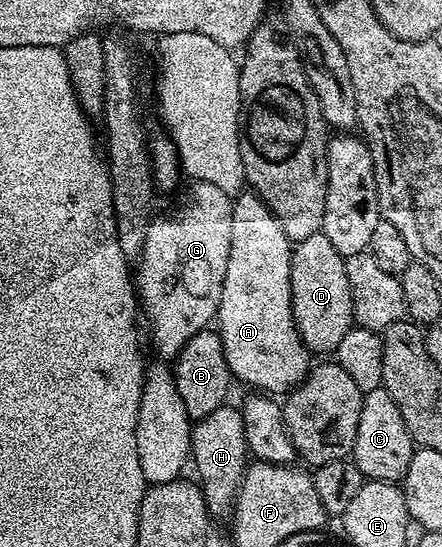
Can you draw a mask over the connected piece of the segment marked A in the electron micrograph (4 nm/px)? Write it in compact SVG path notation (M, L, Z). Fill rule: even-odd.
M247 189L234 196L233 225L229 236L229 261L225 269L225 281L221 289L217 330L223 348L225 361L232 376L245 386L271 397L283 397L292 391L307 376L313 366L313 355L303 343L299 330L295 326L293 305L291 304L291 252L293 244L287 238L281 221L261 201L254 191Z

